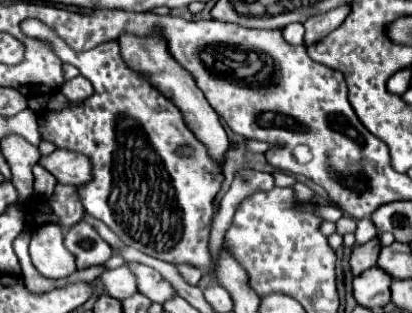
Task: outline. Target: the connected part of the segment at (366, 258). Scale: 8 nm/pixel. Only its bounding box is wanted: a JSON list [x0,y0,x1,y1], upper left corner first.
[349,237,379,277]

